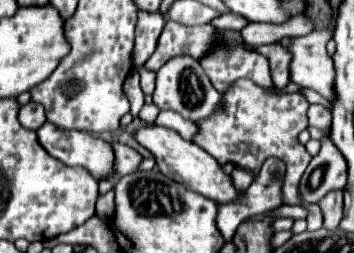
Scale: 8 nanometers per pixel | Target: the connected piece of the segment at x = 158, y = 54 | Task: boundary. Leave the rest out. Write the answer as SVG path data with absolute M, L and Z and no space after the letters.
M169 20L165 24L159 44L157 44L153 56L147 60L145 68L151 68L153 72L157 72L167 60L171 60L175 56L191 56L195 60L203 60L205 52L209 54L215 48L215 42L217 42L217 40L213 40L215 32L217 30L211 24L183 26L183 24Z

